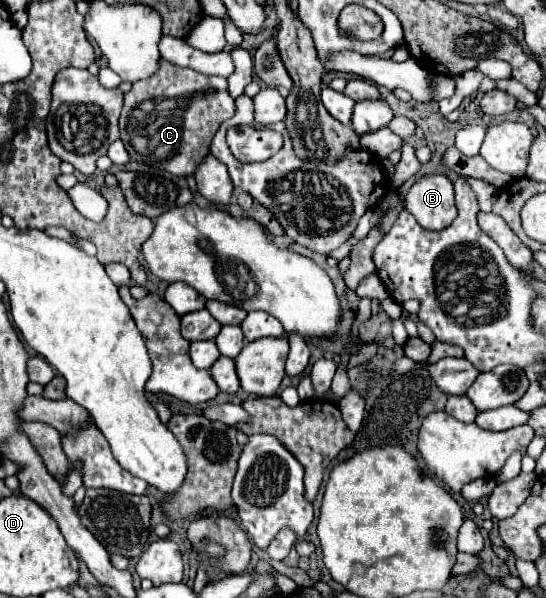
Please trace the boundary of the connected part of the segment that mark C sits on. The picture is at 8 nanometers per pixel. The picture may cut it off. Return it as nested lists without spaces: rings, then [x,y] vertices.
[[[160,60],[160,70],[152,78],[134,82],[132,90],[124,94],[120,134],[132,160],[186,176],[194,174],[198,162],[206,158],[216,130],[234,112],[236,106],[228,94],[226,78],[206,76]]]

